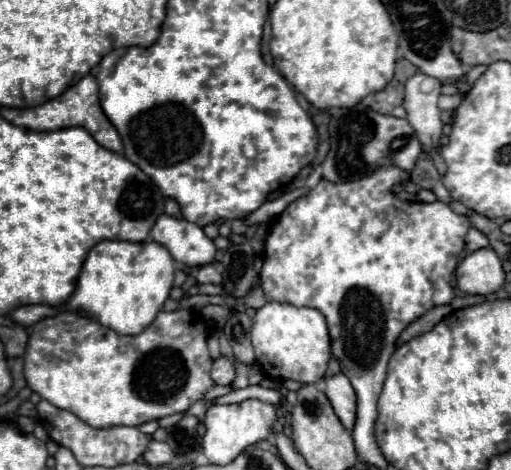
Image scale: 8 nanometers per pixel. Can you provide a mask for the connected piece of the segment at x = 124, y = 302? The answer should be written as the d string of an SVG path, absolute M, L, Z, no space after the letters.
M103 240L95 244L77 280L77 290L63 308L75 308L85 312L93 320L99 320L105 328L111 328L123 336L143 332L157 312L163 308L175 274L175 260L163 244L153 240L125 242L125 240Z

